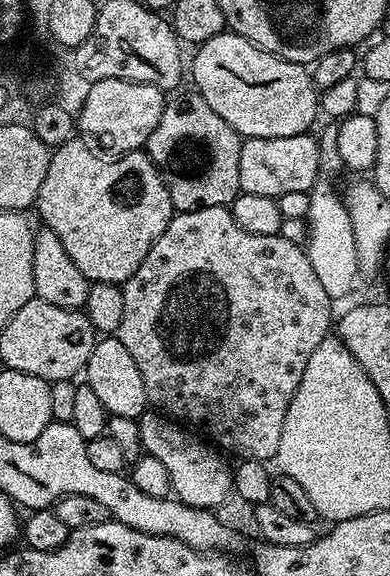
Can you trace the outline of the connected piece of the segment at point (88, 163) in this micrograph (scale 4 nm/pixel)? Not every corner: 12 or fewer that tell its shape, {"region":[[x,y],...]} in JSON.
{"region":[[52,150],[34,207],[89,283],[127,282],[174,213],[147,153]]}

